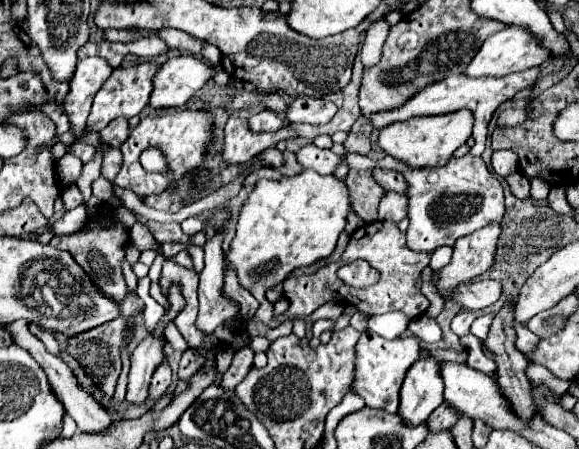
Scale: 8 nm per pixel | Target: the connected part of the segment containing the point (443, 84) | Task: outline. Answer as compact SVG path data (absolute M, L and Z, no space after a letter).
M533 68L533 70L525 70L521 74L507 74L505 78L467 78L467 74L453 74L449 78L443 78L431 86L427 86L425 90L417 92L409 102L405 102L401 108L391 110L391 112L379 112L373 116L373 126L383 128L389 126L393 122L401 122L413 116L429 116L429 114L445 114L445 112L455 112L461 108L469 108L475 114L475 126L473 126L473 138L475 138L475 146L471 148L473 156L481 156L485 150L485 142L487 142L487 126L491 122L493 112L497 110L499 104L503 104L505 100L513 98L517 92L525 90L525 88L533 88L539 84L543 72L541 68Z

